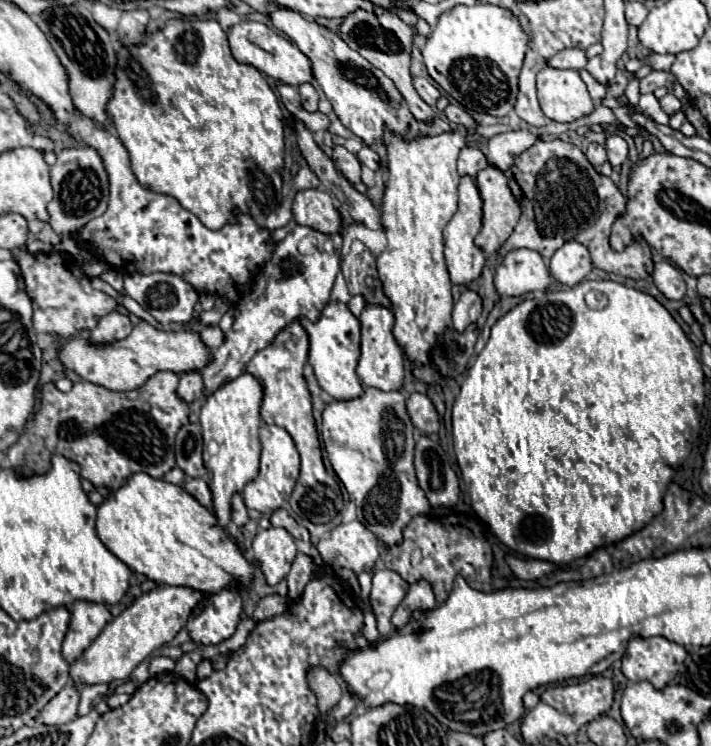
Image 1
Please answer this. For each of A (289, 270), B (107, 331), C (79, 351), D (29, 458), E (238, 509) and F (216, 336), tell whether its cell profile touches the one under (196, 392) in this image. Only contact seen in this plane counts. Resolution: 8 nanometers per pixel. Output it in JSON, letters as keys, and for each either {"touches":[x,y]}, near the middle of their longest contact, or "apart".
{"A":{"touches":[203,382]},"B":"apart","C":{"touches":[190,371]},"D":{"touches":[176,391]},"E":"apart","F":"apart"}

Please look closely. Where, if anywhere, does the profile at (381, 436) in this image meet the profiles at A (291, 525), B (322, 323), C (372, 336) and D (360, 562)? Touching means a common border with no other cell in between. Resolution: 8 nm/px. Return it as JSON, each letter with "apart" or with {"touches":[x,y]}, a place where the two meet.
{"A":"apart","B":{"touches":[349,398]},"C":{"touches":[381,388]},"D":{"touches":[366,525]}}

